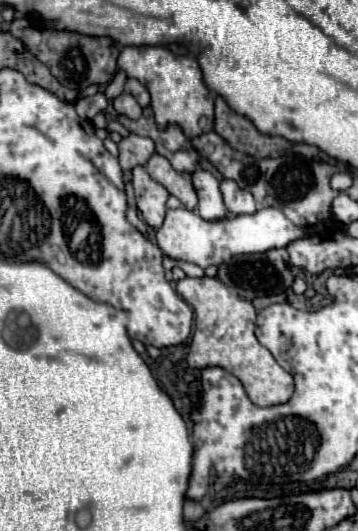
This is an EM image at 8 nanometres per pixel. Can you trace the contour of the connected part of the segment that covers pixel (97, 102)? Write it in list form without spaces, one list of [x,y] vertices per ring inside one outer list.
[[[96,93],[94,97],[84,97],[76,101],[76,111],[82,119],[92,119],[98,111],[104,111],[108,105],[104,93]]]

